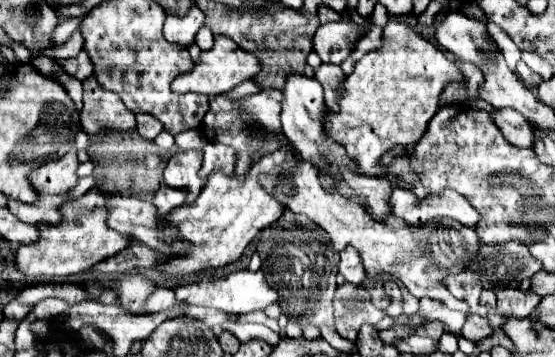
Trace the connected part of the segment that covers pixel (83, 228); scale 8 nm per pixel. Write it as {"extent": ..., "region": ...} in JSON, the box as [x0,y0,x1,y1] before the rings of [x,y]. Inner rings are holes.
{"extent":[16,191,128,279],"region":[[[88,191],[82,199],[66,201],[60,207],[62,221],[58,225],[44,225],[40,241],[34,245],[22,245],[16,251],[16,269],[26,275],[28,279],[42,279],[42,277],[66,277],[74,275],[72,271],[86,271],[100,263],[102,259],[108,259],[122,251],[128,245],[128,239],[124,239],[118,231],[110,229],[106,225],[108,211],[104,207],[106,197],[98,191]]]}

